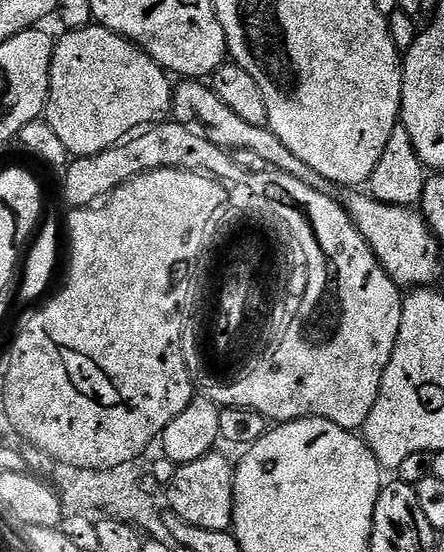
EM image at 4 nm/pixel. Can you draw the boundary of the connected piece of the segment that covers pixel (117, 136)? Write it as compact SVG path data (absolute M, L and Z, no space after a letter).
M92 24L83 30L70 31L54 43L49 67L49 89L45 95L45 120L57 132L68 155L92 158L93 155L118 146L124 138L152 125L163 110L173 102L173 82L144 50L128 42L104 26Z

